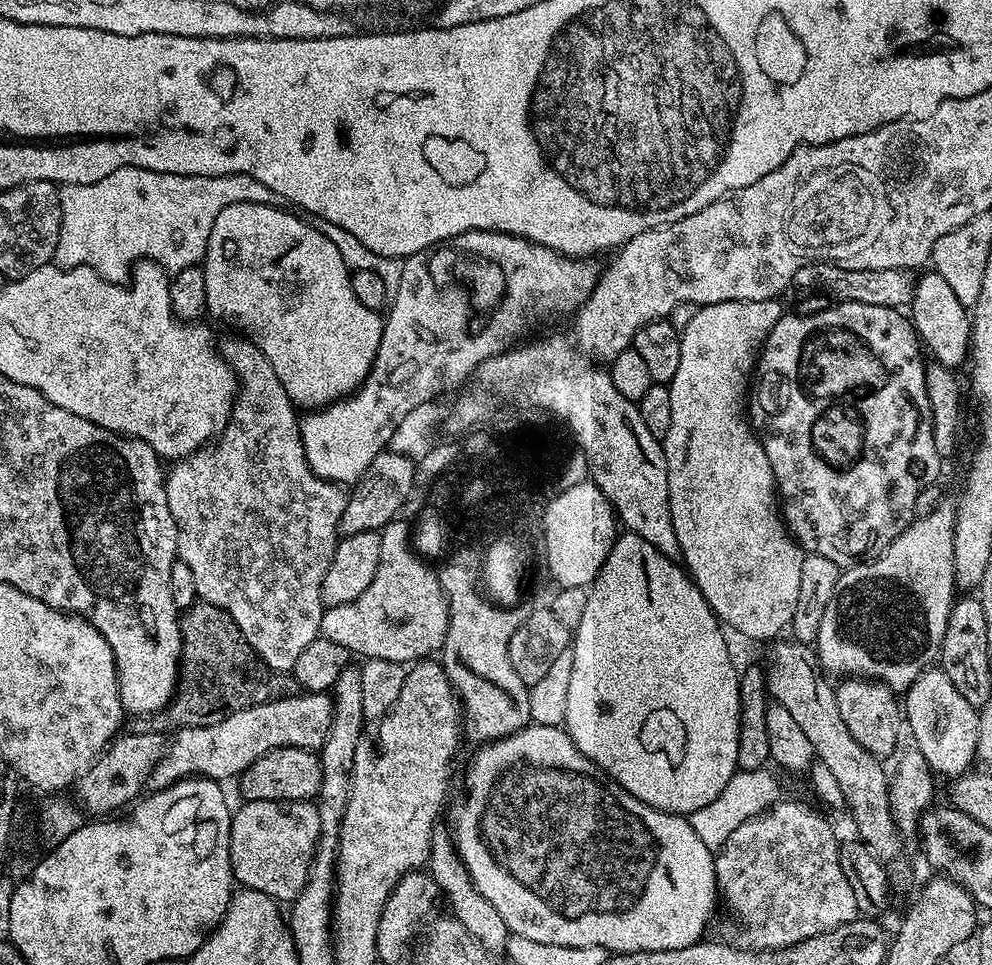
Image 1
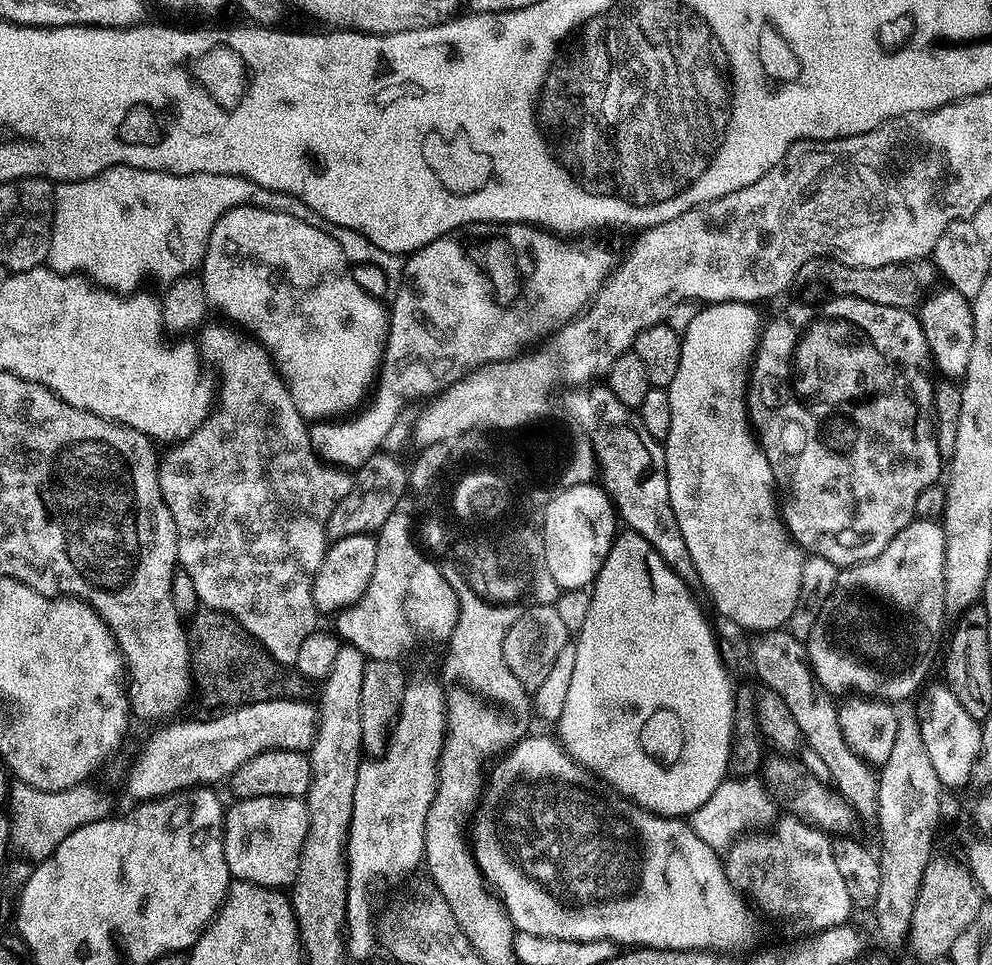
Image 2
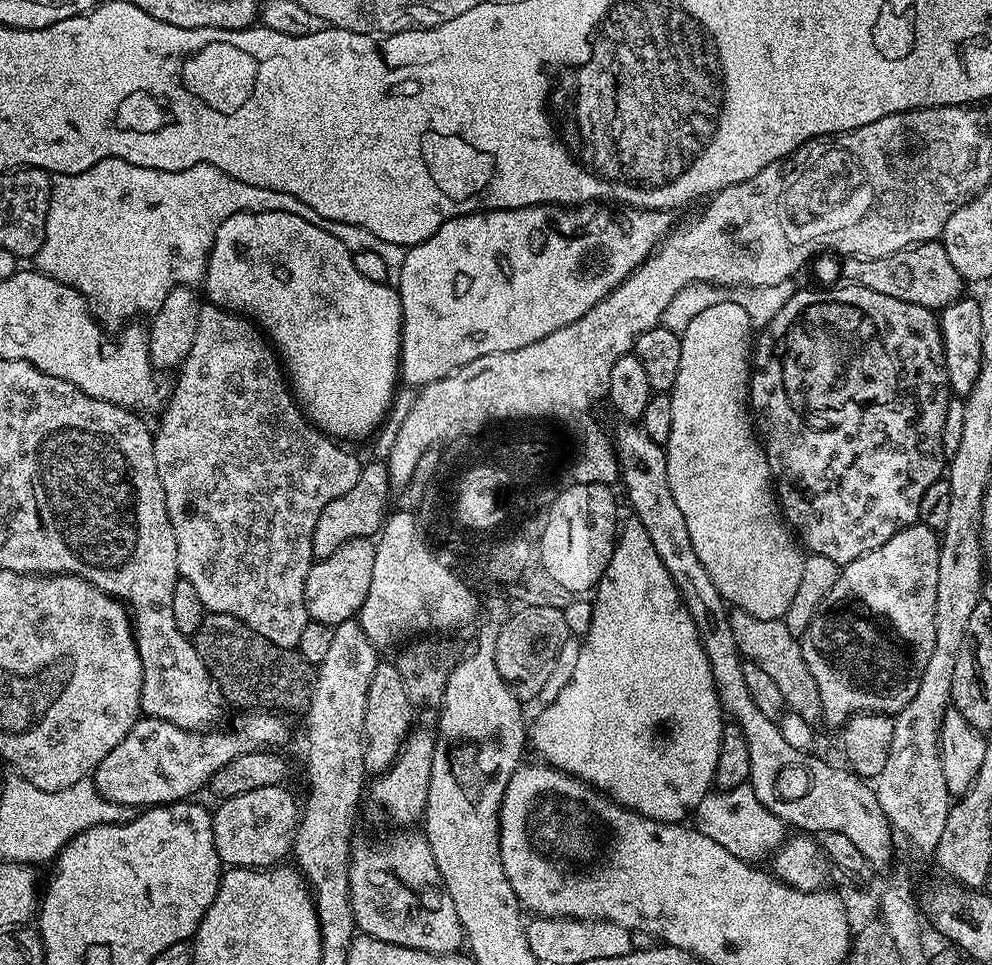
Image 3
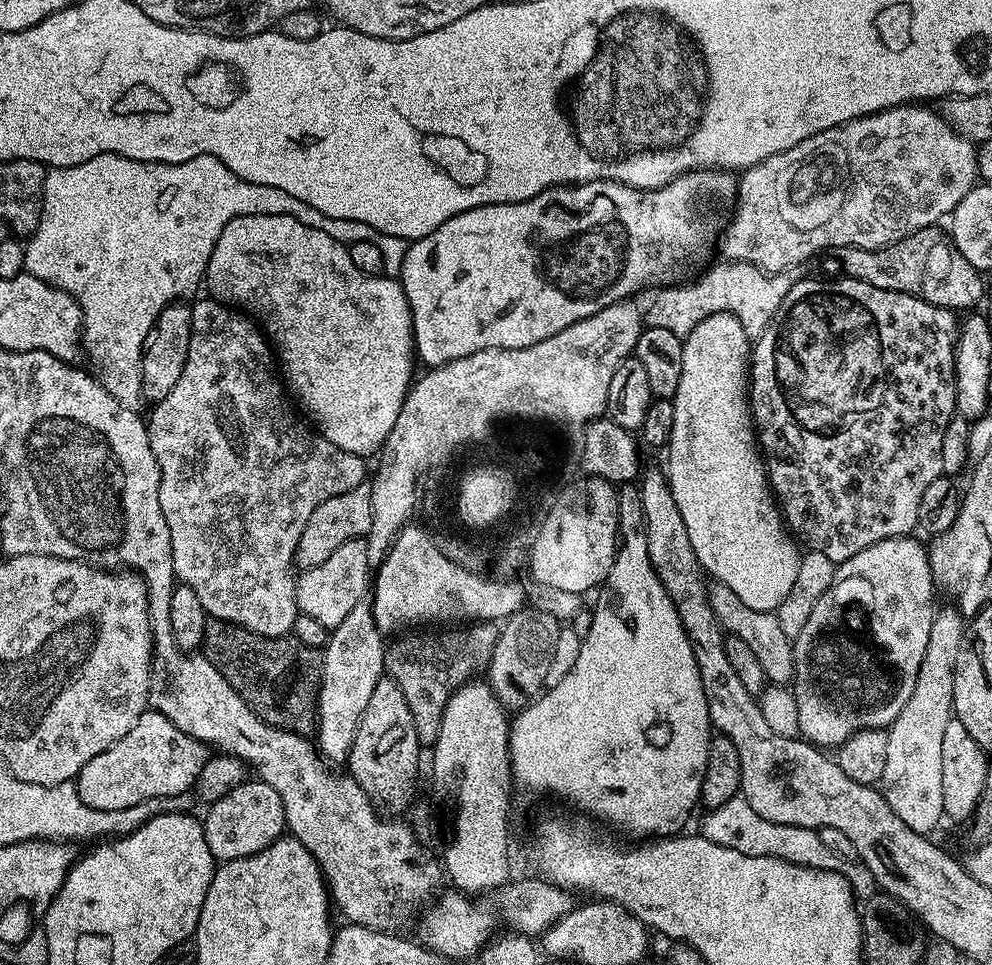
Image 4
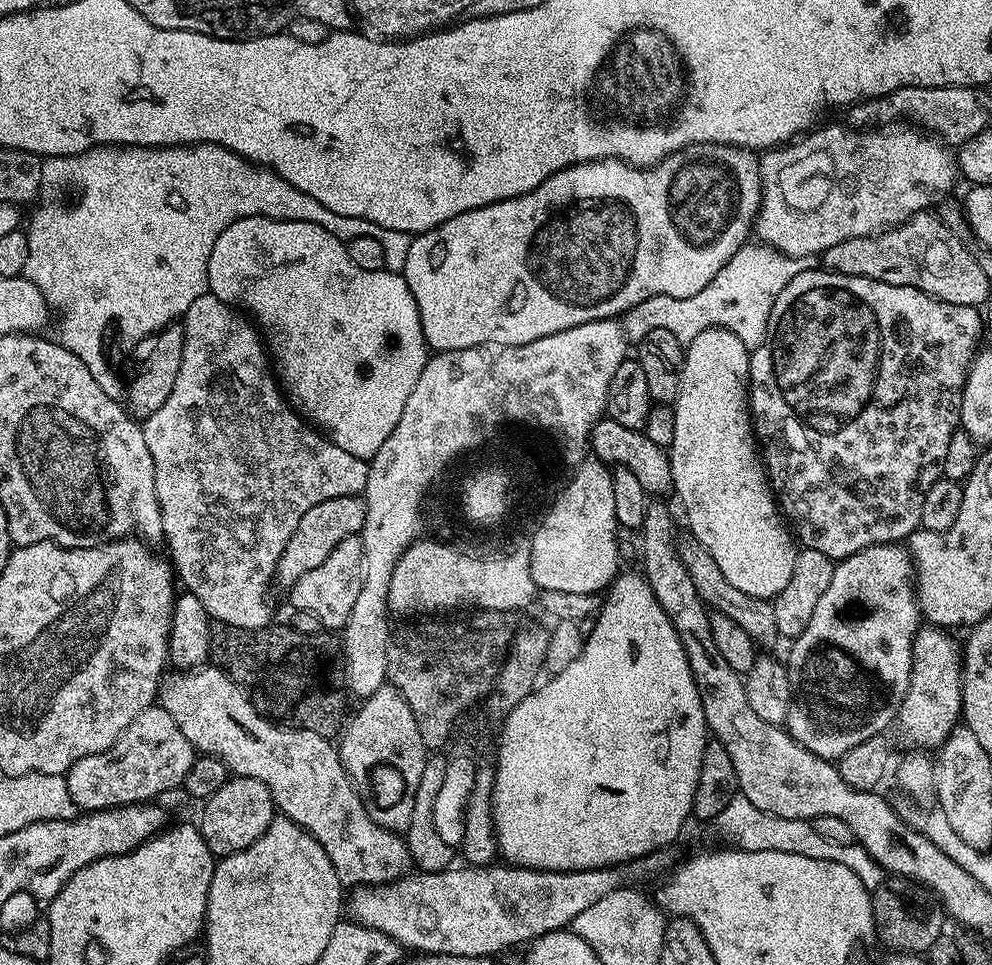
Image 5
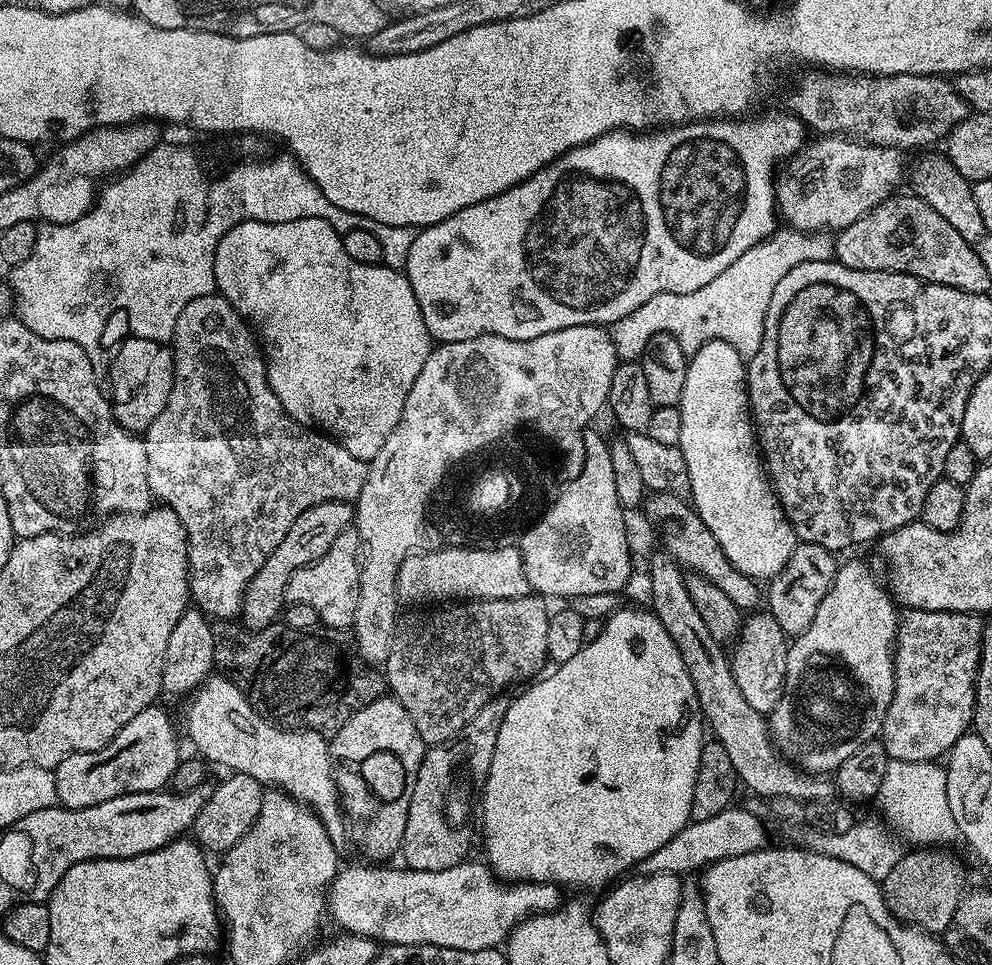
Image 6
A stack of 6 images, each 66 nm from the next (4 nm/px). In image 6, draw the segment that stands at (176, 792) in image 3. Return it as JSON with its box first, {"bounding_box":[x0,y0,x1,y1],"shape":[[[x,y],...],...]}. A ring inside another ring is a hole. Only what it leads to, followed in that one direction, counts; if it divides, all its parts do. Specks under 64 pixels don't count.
{"bounding_box":[54,706,182,808],"shape":[[[160,706],[134,714],[102,750],[70,754],[54,769],[56,799],[66,808],[89,808],[119,795],[135,792],[159,792],[180,767],[182,753],[172,722]]]}

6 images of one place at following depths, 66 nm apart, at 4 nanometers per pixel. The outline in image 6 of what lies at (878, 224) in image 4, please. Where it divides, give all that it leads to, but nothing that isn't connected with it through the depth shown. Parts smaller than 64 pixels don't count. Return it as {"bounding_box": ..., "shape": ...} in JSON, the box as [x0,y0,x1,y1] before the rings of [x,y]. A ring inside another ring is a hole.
{"bounding_box":[774,135,905,233],"shape":[[[821,135],[813,144],[805,143],[779,169],[774,180],[779,215],[789,229],[803,233],[827,233],[850,226],[899,189],[904,158],[905,153],[897,148],[879,148],[843,135]]]}

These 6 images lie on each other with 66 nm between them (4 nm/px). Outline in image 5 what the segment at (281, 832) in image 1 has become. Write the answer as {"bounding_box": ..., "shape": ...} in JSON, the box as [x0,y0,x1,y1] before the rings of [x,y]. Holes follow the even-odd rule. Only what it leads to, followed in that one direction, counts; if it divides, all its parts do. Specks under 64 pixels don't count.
{"bounding_box":[198,775,278,858],"shape":[[[233,775],[208,800],[203,801],[204,813],[198,819],[198,827],[208,849],[213,857],[223,858],[234,854],[238,850],[246,850],[246,846],[253,844],[269,826],[272,825],[278,809],[276,801],[272,799],[270,790],[258,778],[246,778]]]}

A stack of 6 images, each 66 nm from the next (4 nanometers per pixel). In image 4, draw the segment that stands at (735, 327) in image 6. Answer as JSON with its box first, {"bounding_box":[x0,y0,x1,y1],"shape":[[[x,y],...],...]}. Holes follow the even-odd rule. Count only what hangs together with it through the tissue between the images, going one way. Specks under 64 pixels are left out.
{"bounding_box":[646,261,806,342],"shape":[[[744,261],[719,263],[693,284],[680,284],[677,288],[662,289],[653,298],[652,305],[646,308],[647,327],[670,330],[683,338],[692,333],[694,326],[698,326],[702,318],[719,312],[736,312],[736,304],[744,304],[744,329],[749,341],[755,342],[770,326],[778,306],[782,306],[782,298],[786,298],[786,294],[790,294],[792,287],[806,274],[801,265],[778,273],[767,273]]]}

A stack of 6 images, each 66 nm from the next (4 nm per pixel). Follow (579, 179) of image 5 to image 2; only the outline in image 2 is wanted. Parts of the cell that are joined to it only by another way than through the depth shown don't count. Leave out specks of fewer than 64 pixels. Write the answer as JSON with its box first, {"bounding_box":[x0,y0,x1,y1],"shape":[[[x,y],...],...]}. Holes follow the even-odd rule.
{"bounding_box":[311,224,618,470],"shape":[[[482,224],[473,232],[476,233],[473,236],[466,237],[465,240],[459,240],[459,235],[456,234],[439,236],[437,240],[422,246],[417,252],[411,253],[405,259],[400,287],[395,289],[394,295],[391,297],[391,300],[393,300],[392,304],[390,303],[390,311],[388,313],[388,338],[384,341],[384,359],[380,362],[378,379],[374,384],[374,395],[371,397],[371,400],[373,399],[372,405],[370,405],[370,400],[367,407],[359,413],[361,416],[357,420],[345,419],[341,422],[316,422],[311,425],[312,447],[315,448],[317,455],[322,460],[341,466],[346,470],[359,469],[360,465],[365,464],[374,453],[383,449],[386,442],[386,433],[389,432],[390,426],[394,426],[394,422],[398,422],[401,412],[409,407],[408,400],[421,399],[420,401],[423,401],[425,398],[436,396],[454,382],[461,380],[467,372],[481,368],[484,364],[496,364],[500,360],[511,360],[521,355],[525,350],[547,341],[549,337],[559,332],[565,324],[571,324],[591,304],[593,298],[600,293],[601,286],[607,282],[618,263],[617,257],[612,257],[606,249],[599,248],[596,244],[590,245],[589,248],[579,248],[572,241],[575,239],[565,238],[563,235],[549,232],[542,227],[537,227],[535,224]]]}

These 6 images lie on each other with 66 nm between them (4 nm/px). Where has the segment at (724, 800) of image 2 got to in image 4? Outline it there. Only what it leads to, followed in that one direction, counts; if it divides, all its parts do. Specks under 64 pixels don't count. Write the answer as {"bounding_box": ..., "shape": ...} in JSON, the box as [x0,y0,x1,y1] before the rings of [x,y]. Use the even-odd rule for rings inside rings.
{"bounding_box":[699,794,874,901],"shape":[[[743,794],[730,798],[723,806],[707,809],[700,820],[699,835],[718,846],[738,850],[738,854],[751,856],[773,856],[779,860],[789,860],[791,864],[805,864],[807,868],[821,868],[842,874],[850,882],[852,894],[857,901],[869,900],[874,895],[874,881],[870,870],[855,859],[840,859],[833,855],[829,847],[822,842],[817,829],[802,826],[786,826],[762,818],[754,811],[754,806],[746,802]]]}

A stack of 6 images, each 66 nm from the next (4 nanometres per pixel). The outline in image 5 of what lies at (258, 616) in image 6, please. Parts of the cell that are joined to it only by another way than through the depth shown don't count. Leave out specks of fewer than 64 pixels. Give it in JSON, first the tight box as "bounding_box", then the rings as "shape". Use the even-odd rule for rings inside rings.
{"bounding_box":[275,496,366,590],"shape":[[[360,496],[318,502],[318,506],[306,510],[306,514],[302,514],[302,522],[298,522],[298,530],[290,534],[290,542],[286,542],[286,550],[282,550],[282,558],[278,560],[276,567],[275,583],[281,584],[284,590],[291,590],[298,578],[302,578],[302,574],[322,566],[322,562],[326,562],[330,554],[334,554],[338,542],[346,542],[346,538],[359,536],[364,530],[365,522],[366,506]]]}

